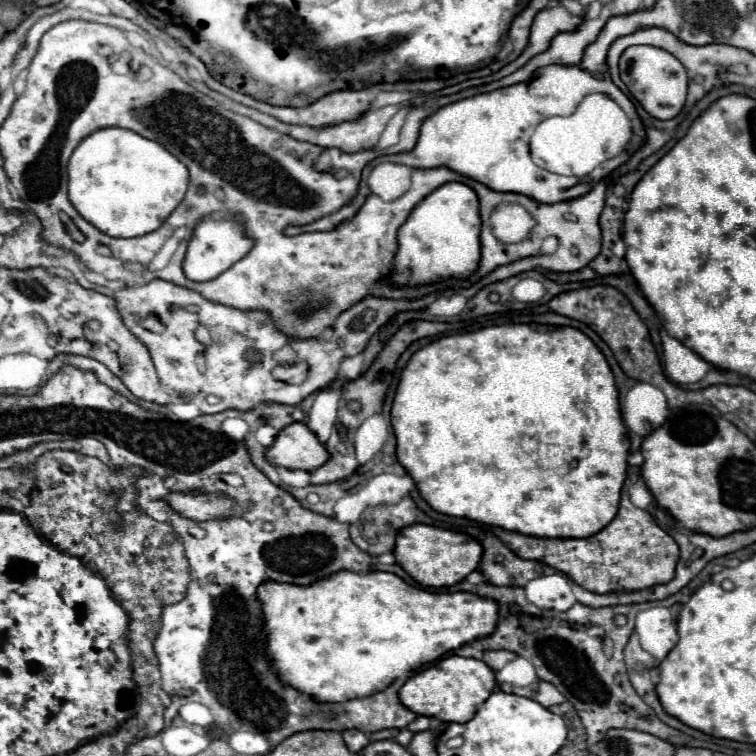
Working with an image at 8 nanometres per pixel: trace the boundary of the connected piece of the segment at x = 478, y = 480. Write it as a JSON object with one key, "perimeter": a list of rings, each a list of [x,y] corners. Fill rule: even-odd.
{"perimeter":[[[506,324],[490,326],[470,334],[444,336],[412,354],[402,370],[396,398],[392,404],[392,428],[396,434],[398,462],[408,470],[416,482],[422,498],[436,510],[448,516],[470,518],[488,526],[500,526],[528,536],[540,538],[584,538],[594,536],[616,518],[622,484],[626,480],[630,438],[622,422],[618,390],[614,376],[596,344],[576,328],[570,326],[538,326],[538,324]]]}

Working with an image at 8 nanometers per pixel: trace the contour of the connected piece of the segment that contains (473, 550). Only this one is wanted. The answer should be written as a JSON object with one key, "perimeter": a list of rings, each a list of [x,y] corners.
{"perimeter":[[[412,524],[404,528],[396,538],[394,556],[398,564],[422,586],[444,588],[462,582],[470,572],[474,572],[482,560],[484,548],[480,542],[464,532],[452,532],[428,524]]]}

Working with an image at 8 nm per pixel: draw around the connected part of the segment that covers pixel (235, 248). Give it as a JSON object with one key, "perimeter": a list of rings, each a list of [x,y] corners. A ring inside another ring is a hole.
{"perimeter":[[[202,220],[190,240],[186,258],[184,258],[184,276],[194,282],[204,282],[220,276],[234,262],[238,262],[252,248],[252,240],[244,236],[242,224],[236,220]]]}

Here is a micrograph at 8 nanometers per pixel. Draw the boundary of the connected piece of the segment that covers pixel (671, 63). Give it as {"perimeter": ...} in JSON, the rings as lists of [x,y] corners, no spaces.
{"perimeter":[[[630,46],[620,58],[620,78],[626,82],[632,96],[648,114],[660,120],[674,118],[686,100],[688,76],[684,66],[666,50],[654,46]]]}

